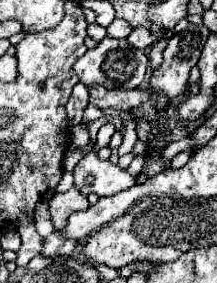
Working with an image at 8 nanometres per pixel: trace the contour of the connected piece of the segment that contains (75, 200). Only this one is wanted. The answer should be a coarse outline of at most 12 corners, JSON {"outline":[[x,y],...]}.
{"outline":[[72,187],[54,193],[50,215],[56,231],[62,231],[68,217],[90,207],[88,199]]}

